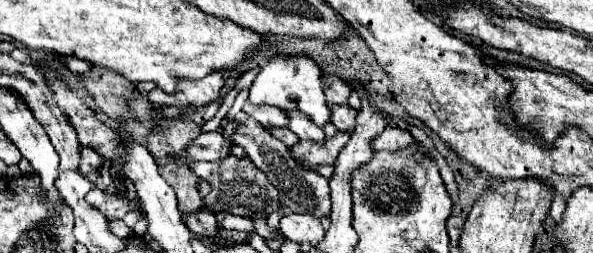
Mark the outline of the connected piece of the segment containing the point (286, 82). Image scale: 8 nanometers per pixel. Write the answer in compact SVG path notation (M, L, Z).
M274 56L270 58L270 64L262 68L262 72L256 76L256 80L250 86L250 104L254 106L276 106L284 112L300 110L306 116L312 118L312 122L318 128L324 128L330 122L330 106L326 102L324 90L322 90L322 74L316 62L304 56L286 58L286 56Z

